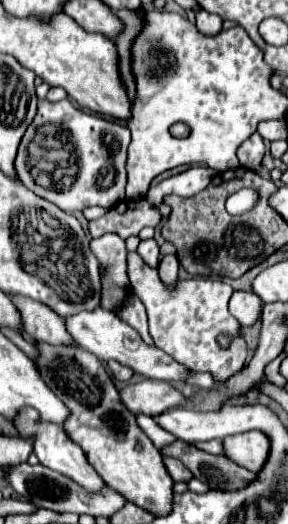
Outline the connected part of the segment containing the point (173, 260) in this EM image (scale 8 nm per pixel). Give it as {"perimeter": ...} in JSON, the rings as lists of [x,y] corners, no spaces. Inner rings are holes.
{"perimeter":[[[169,254],[169,256],[163,256],[161,262],[159,262],[159,278],[165,286],[175,286],[179,282],[179,260],[175,254]]]}

